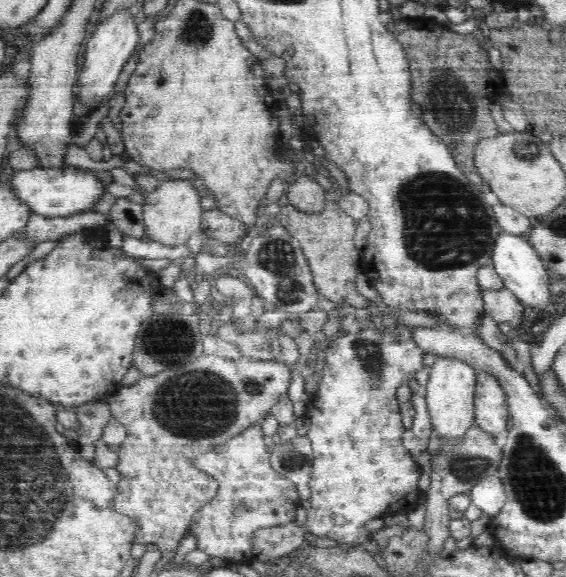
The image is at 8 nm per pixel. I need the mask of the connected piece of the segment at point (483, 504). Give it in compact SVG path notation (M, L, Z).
M497 475L479 478L470 489L471 505L479 507L482 513L493 517L501 511L506 502L504 485Z

